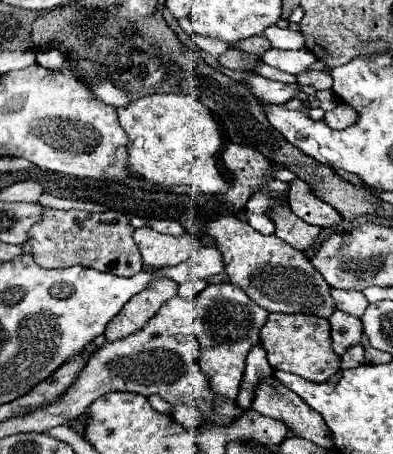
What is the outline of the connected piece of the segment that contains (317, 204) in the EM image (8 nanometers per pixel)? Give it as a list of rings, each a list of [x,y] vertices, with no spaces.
[[[291,182],[291,208],[307,224],[319,228],[335,228],[343,222],[339,212],[319,200],[305,182]]]

